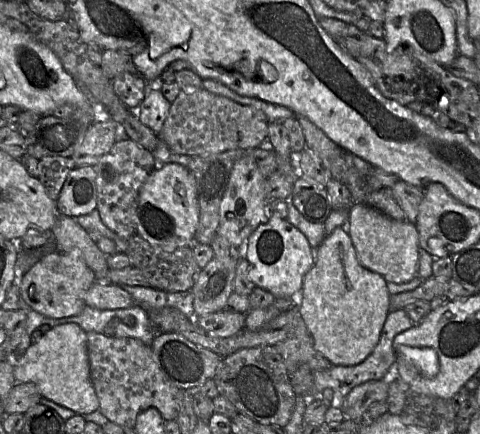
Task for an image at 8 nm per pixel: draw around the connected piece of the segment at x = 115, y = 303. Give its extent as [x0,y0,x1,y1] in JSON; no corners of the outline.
[84,282,135,310]

